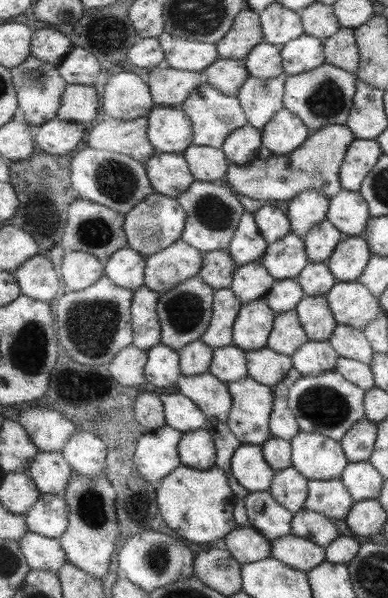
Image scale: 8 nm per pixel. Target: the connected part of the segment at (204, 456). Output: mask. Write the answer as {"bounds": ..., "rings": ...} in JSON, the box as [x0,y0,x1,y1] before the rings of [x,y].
{"bounds":[179,427,218,470],"rings":[[[209,427],[187,431],[182,435],[182,440],[179,444],[179,455],[181,457],[181,463],[185,466],[208,470],[217,463],[218,456],[216,453],[215,435],[210,433]]]}

